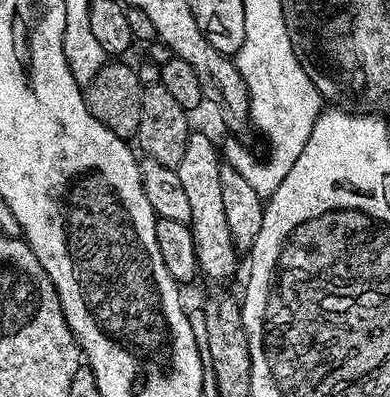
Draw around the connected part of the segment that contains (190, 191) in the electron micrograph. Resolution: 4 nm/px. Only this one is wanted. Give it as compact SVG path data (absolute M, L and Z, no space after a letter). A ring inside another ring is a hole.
M192 132L187 141L185 156L181 156L181 164L177 167L181 176L181 185L185 187L193 232L193 240L197 248L197 260L202 277L212 278L212 283L223 284L226 278L235 274L239 266L240 251L235 249L233 240L229 236L229 224L225 224L225 208L221 201L221 150L211 143L207 134Z

